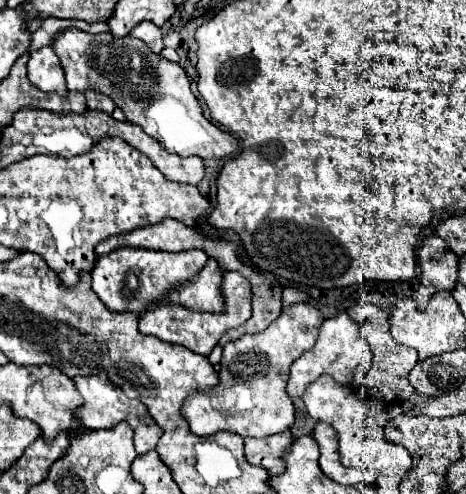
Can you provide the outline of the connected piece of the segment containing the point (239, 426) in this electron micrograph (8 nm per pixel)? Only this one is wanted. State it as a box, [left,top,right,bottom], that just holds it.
[182,304,324,438]

